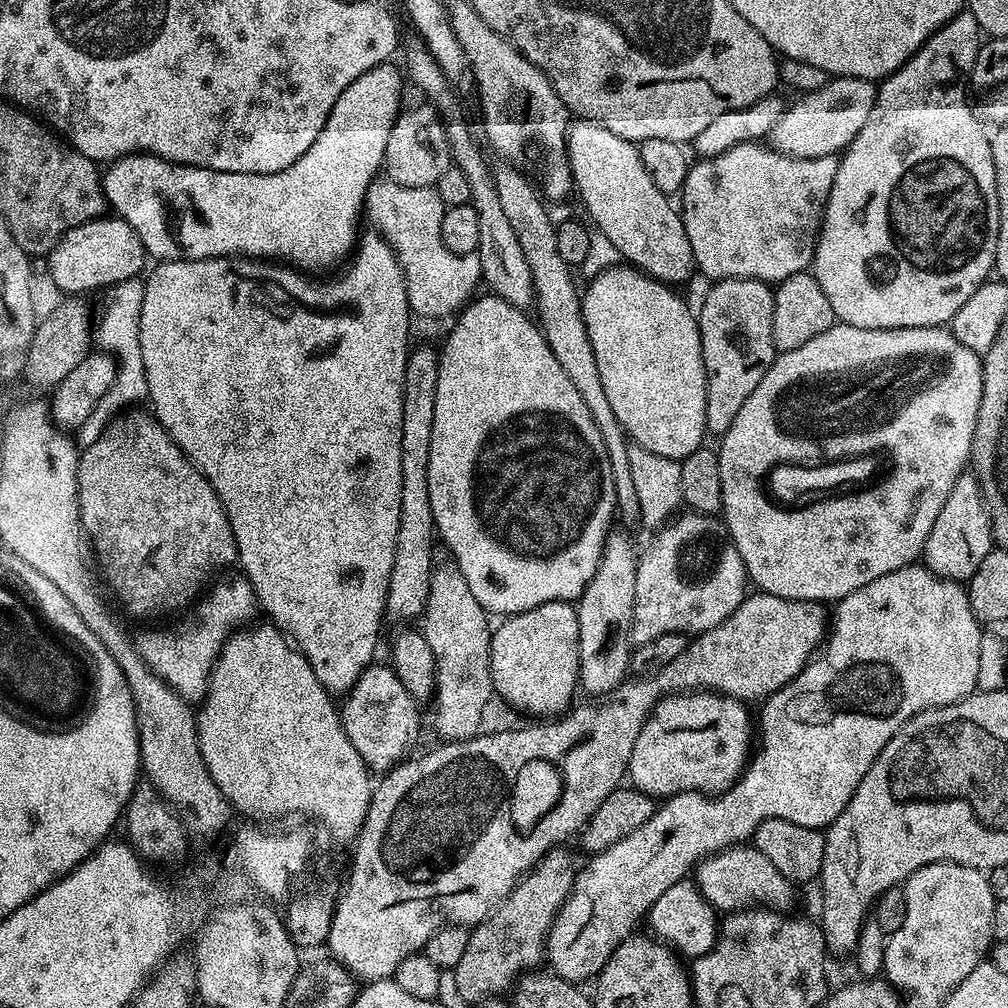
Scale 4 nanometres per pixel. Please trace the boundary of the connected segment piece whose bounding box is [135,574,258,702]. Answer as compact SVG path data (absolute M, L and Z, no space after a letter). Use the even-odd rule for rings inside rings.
M237 574L233 580L224 579L217 579L195 601L194 607L179 617L181 620L177 624L169 628L152 628L135 637L136 648L146 666L150 666L150 670L158 674L162 682L166 682L183 700L189 702L203 701L208 693L208 679L212 677L212 668L224 649L224 643L234 632L251 625L258 616L256 592L248 577Z

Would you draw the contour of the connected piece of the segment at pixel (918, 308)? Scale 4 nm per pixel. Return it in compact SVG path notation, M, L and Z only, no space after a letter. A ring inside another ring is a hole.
M962 10L950 18L950 22L942 25L893 76L886 76L879 81L870 118L866 118L854 142L850 142L839 157L838 174L834 176L834 186L830 188L824 221L820 223L820 239L816 242L816 253L810 265L818 286L822 286L830 306L834 306L839 323L859 328L938 328L947 325L954 314L962 310L962 302L966 302L966 298L970 298L970 294L974 294L974 290L978 290L993 275L1000 215L992 141L985 121L973 105L972 108L968 105L968 96L960 85L963 80L965 83L969 79L981 43L982 33L972 12Z

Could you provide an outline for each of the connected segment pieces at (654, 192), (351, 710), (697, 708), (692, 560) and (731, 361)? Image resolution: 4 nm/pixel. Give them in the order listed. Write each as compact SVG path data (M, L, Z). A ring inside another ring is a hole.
M577 119L568 129L566 151L574 192L577 197L580 195L580 200L588 211L587 219L594 225L595 231L610 238L615 249L631 267L638 268L653 280L661 280L669 286L681 286L691 278L692 272L694 276L697 271L694 250L690 246L690 238L686 238L683 215L678 211L677 205L675 208L668 201L671 200L669 193L654 186L654 178L650 178L646 166L642 166L639 147L633 141L618 138L618 134L610 134L610 130L592 120Z
M379 662L365 668L343 700L344 705L341 703L338 711L346 738L350 738L354 750L362 754L362 762L369 773L388 772L413 751L412 743L420 732L418 701L402 686L393 668L385 665L383 668Z
M685 690L659 700L646 718L630 754L627 775L631 787L653 798L667 798L680 792L715 794L731 786L739 780L754 748L754 716L748 713L748 708L745 701L707 690Z
M688 510L669 520L653 536L648 549L639 553L636 566L633 645L671 632L702 633L738 610L746 595L744 559L728 539L723 519Z
M726 278L715 281L709 288L712 289L705 294L704 301L698 307L702 358L706 366L706 422L709 433L723 434L730 430L730 422L734 422L738 410L742 410L746 398L750 398L758 382L762 382L762 374L766 374L766 370L770 370L776 361L774 292L769 285L754 278Z

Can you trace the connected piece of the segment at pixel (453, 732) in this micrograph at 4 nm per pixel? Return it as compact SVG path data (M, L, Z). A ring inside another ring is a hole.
M454 562L437 563L432 569L430 594L424 607L422 631L434 653L436 690L432 724L444 742L468 740L481 735L480 723L488 703L494 700L490 646L493 629L488 628L489 613L470 594L470 585L462 578L462 570Z

